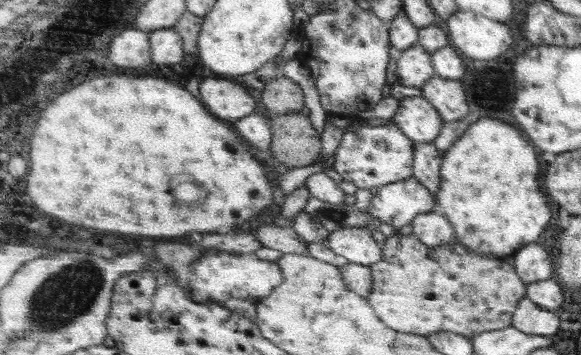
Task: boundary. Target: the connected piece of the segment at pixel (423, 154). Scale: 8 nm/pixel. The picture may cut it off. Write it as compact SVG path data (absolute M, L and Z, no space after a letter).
M414 142L412 144L414 150L414 168L412 168L412 176L426 186L432 194L438 192L438 184L440 184L440 160L442 154L434 148L434 144L428 142Z

